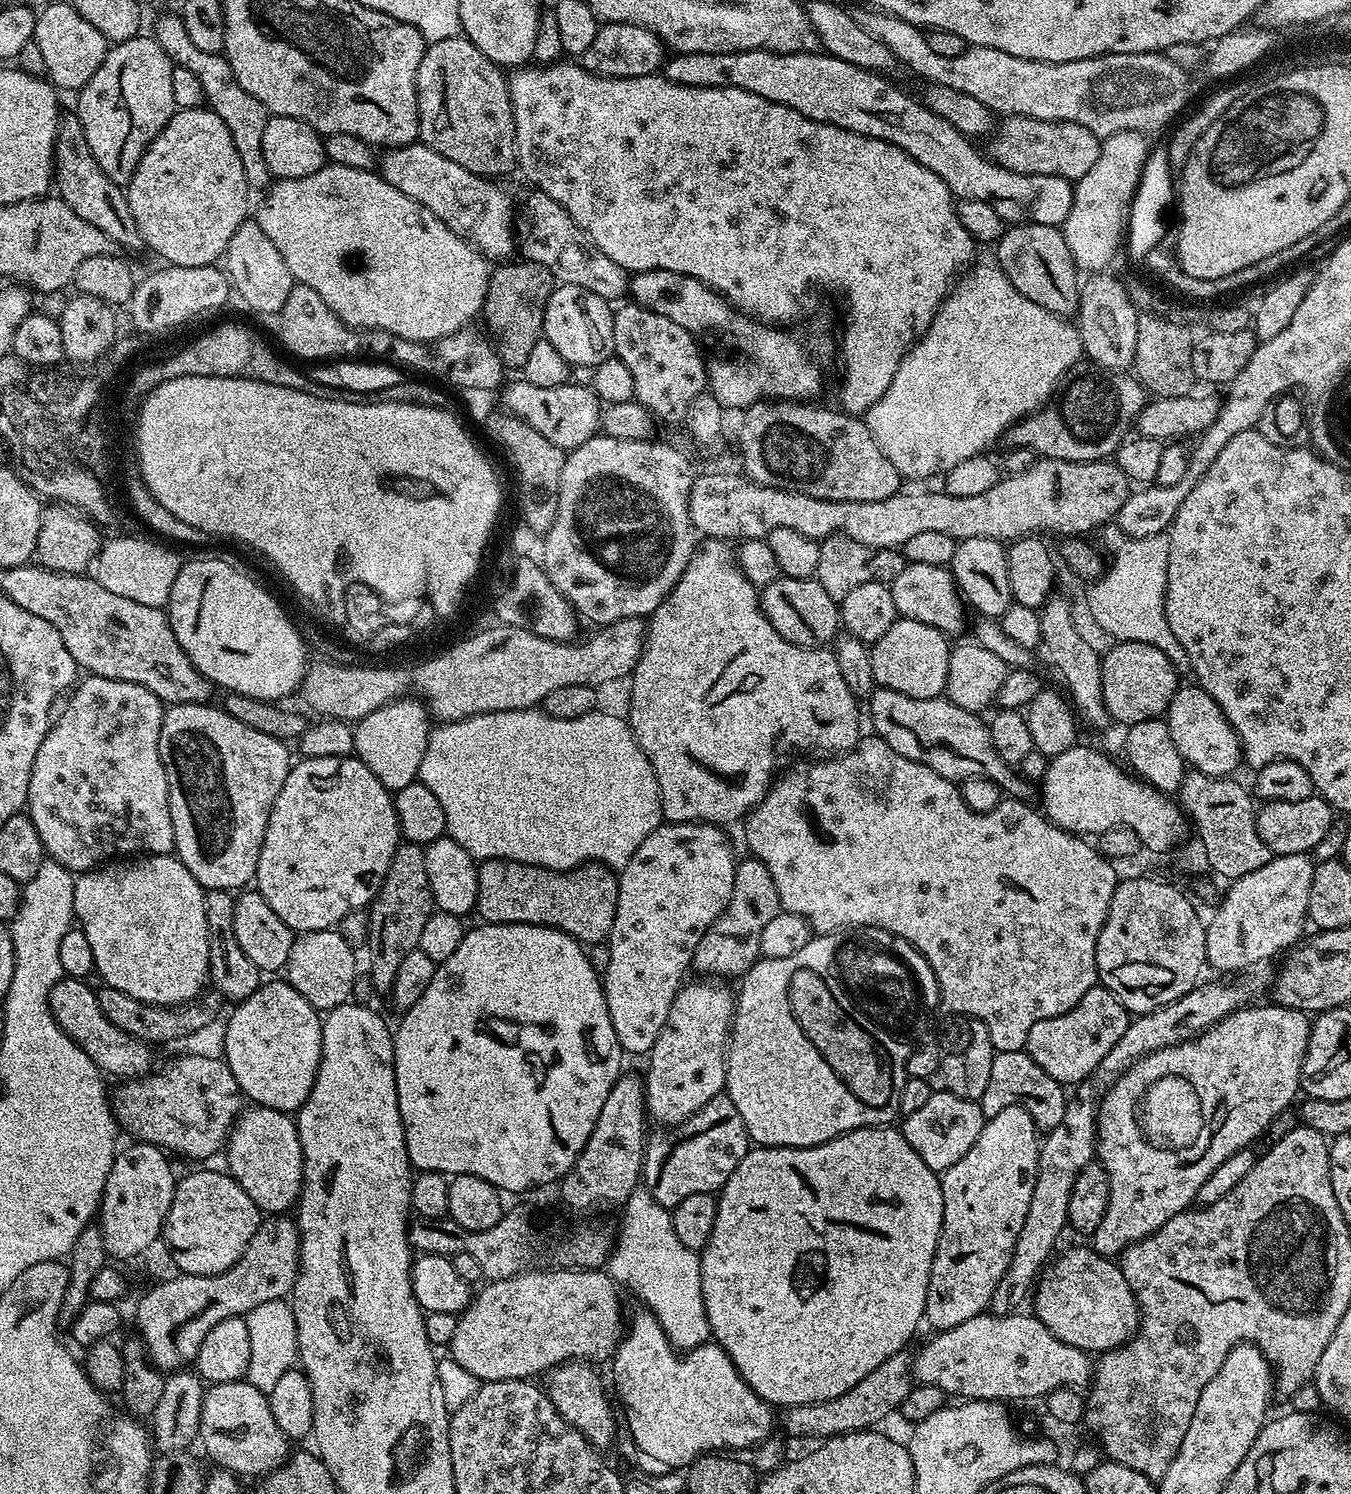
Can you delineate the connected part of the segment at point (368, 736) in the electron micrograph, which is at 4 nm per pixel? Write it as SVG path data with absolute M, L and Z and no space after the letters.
M419 699L392 700L386 706L374 710L374 714L366 714L366 718L355 721L352 729L356 747L354 755L368 767L374 778L378 778L378 782L382 782L382 786L395 794L417 783L429 731L430 713Z

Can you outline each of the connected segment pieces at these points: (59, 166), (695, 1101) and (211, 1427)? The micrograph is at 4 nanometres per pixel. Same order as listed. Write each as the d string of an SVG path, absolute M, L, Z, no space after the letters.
M75 114L65 115L61 119L59 128L56 129L56 145L52 151L52 167L54 169L54 188L55 191L60 191L57 192L59 199L64 200L66 206L70 206L70 210L74 210L74 214L78 214L78 218L86 218L86 222L90 222L90 226L98 226L98 230L102 230L102 234L106 234L106 238L110 238L113 245L120 247L121 244L124 248L141 247L140 231L128 209L125 189L110 178L106 178L106 174L102 174L102 166L98 166L98 162L94 162L94 158L90 154L90 142L86 142L82 122Z
M700 978L697 984L685 983L670 1006L666 1026L652 1047L646 1071L644 1094L646 1112L660 1124L679 1126L706 1102L724 1092L730 1021L734 1011L734 992L724 982Z
M247 1379L234 1382L213 1384L205 1391L204 1401L200 1403L200 1435L199 1443L204 1443L204 1452L223 1471L234 1472L237 1477L256 1476L263 1478L275 1468L280 1468L290 1455L290 1441L278 1422L274 1422L274 1414L270 1414L270 1402L262 1390L258 1390Z

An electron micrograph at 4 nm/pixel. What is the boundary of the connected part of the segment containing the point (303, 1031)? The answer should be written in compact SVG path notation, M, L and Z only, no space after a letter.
M283 979L261 983L250 998L239 1001L224 1028L222 1058L230 1066L241 1093L253 1105L289 1114L306 1102L318 1074L322 1054L321 1013Z

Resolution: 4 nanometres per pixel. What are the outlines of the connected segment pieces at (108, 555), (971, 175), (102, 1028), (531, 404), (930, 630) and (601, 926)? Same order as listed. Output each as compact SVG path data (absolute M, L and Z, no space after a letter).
M116 536L113 540L105 539L96 554L94 575L98 583L106 586L106 590L111 590L122 598L142 602L142 606L164 608L170 598L174 578L178 578L182 560L167 548L167 543L156 538L150 539L152 540L143 540L140 536Z
M754 50L753 52L735 52L734 54L702 54L701 52L682 52L672 54L662 65L662 75L675 84L685 84L691 88L737 88L750 94L758 94L758 98L766 98L775 104L790 106L790 110L798 110L806 118L814 122L826 122L830 126L838 126L842 130L850 130L854 134L862 134L870 138L878 138L882 142L890 142L914 158L930 174L938 174L942 182L952 192L953 197L960 200L977 200L986 202L1000 215L1005 225L1045 224L1051 228L1063 225L1066 214L1070 214L1072 205L1073 181L1061 176L1046 174L1018 174L998 166L987 155L979 154L973 141L962 135L946 118L938 118L934 110L930 110L919 99L907 96L896 84L888 81L887 75L879 72L867 72L865 68L854 66L850 62L842 62L842 58L834 58L823 51L799 52L798 54L782 54Z
M83 979L59 980L48 993L48 1009L52 1011L52 1016L58 1022L60 1029L75 1044L82 1046L82 1050L86 1050L86 1054L90 1054L90 1058L101 1072L109 1077L135 1078L145 1075L153 1067L153 1049L149 1045L143 1044L138 1038L126 1034L126 1030L118 1030L118 1026L114 1026L114 1022L110 1022L110 1018L106 1018L106 1014L102 1014L93 985L88 985L88 982Z
M523 378L517 380L517 384L509 383L503 389L503 407L519 420L534 426L534 430L538 430L542 438L550 438L554 446L571 450L582 446L582 442L601 431L602 405L591 387L578 386L571 382L562 386L534 386Z
M898 618L890 626L890 630L886 630L886 634L882 634L882 638L878 638L870 648L877 685L890 690L898 690L898 694L910 694L910 698L934 698L941 695L946 686L946 674L948 673L948 653L950 651L948 640L949 637L945 633L938 631L934 626L926 626L926 622Z
M486 860L477 867L478 874L478 898L476 899L475 915L480 915L479 919L486 924L537 924L538 926L546 926L553 928L559 932L565 932L568 936L580 941L585 946L593 944L605 943L610 934L610 930L614 926L614 914L618 910L618 886L620 881L617 873L611 868L605 868L603 864L583 864L580 868L572 868L568 872L559 872L558 870L550 870L543 868L537 864L519 864L513 860Z

